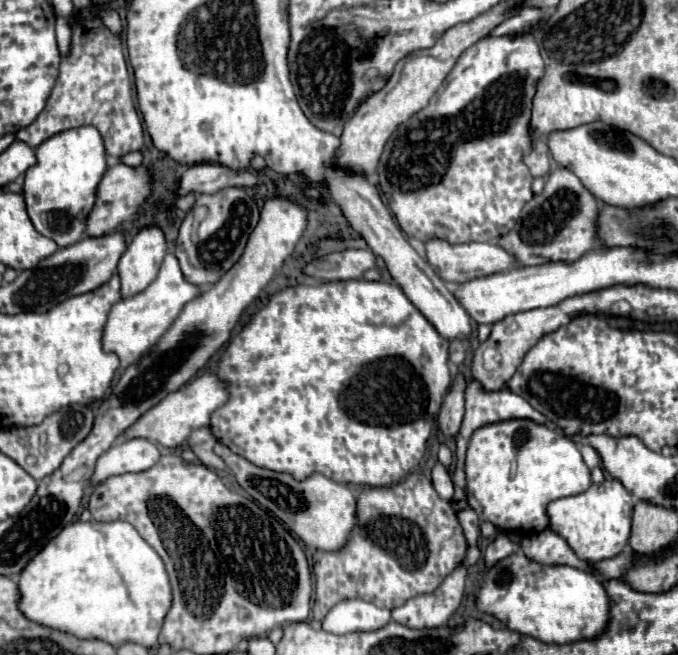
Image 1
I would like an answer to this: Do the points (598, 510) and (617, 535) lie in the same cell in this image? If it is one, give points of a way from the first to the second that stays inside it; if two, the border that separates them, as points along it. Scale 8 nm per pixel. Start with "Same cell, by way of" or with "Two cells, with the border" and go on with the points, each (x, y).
Same cell, by way of (608, 510), (608, 534)

